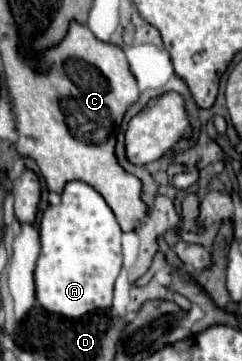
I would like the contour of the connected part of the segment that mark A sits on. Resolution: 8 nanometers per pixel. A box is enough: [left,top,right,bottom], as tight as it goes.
[36,181,122,319]

